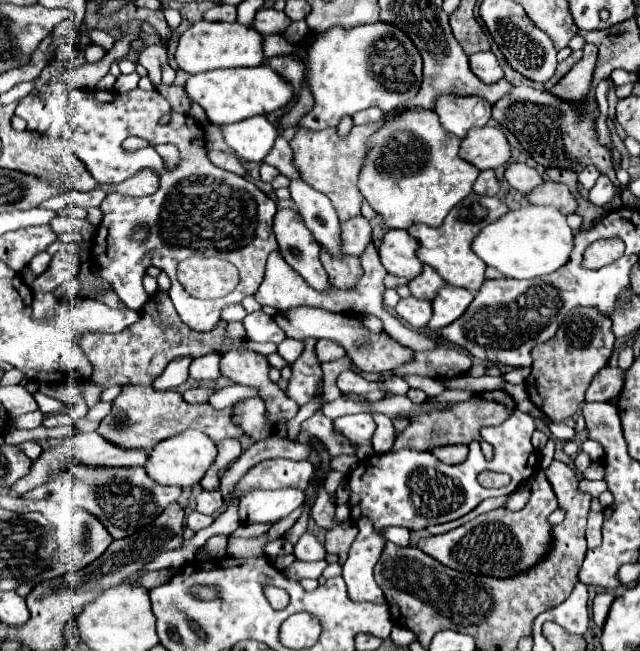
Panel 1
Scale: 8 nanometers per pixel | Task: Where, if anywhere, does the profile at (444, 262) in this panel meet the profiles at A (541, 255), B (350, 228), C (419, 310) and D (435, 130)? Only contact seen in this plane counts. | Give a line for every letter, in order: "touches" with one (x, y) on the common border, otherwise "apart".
A: touches (477, 235)
B: apart
C: apart
D: touches (443, 220)

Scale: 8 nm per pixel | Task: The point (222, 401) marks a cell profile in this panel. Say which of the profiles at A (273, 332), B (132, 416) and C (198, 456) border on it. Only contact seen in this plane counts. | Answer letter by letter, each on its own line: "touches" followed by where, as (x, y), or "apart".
A: apart
B: touches (218, 408)
C: apart

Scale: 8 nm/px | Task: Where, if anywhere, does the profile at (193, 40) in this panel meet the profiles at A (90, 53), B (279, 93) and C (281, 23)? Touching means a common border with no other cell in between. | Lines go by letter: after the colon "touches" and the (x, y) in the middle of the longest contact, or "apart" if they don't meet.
A: apart
B: touches (228, 68)
C: touches (257, 30)

